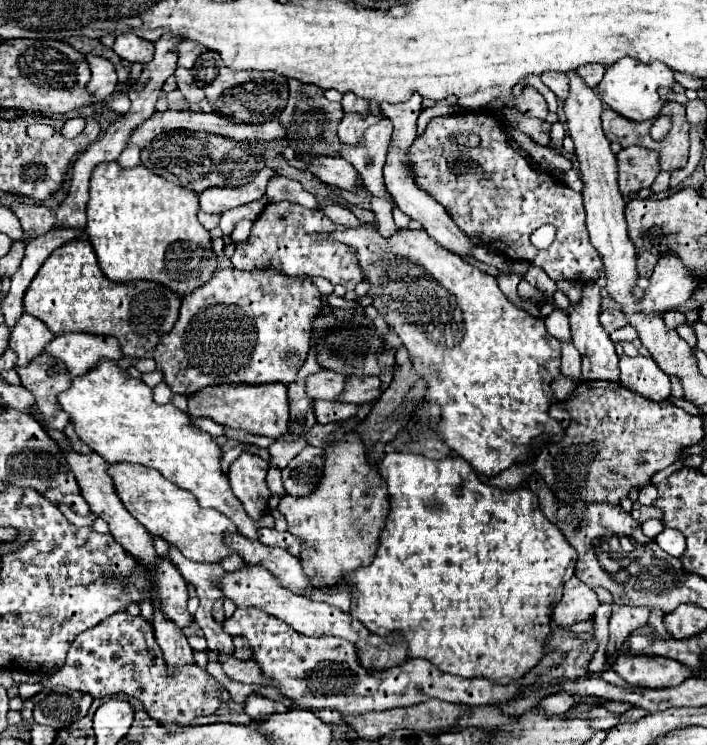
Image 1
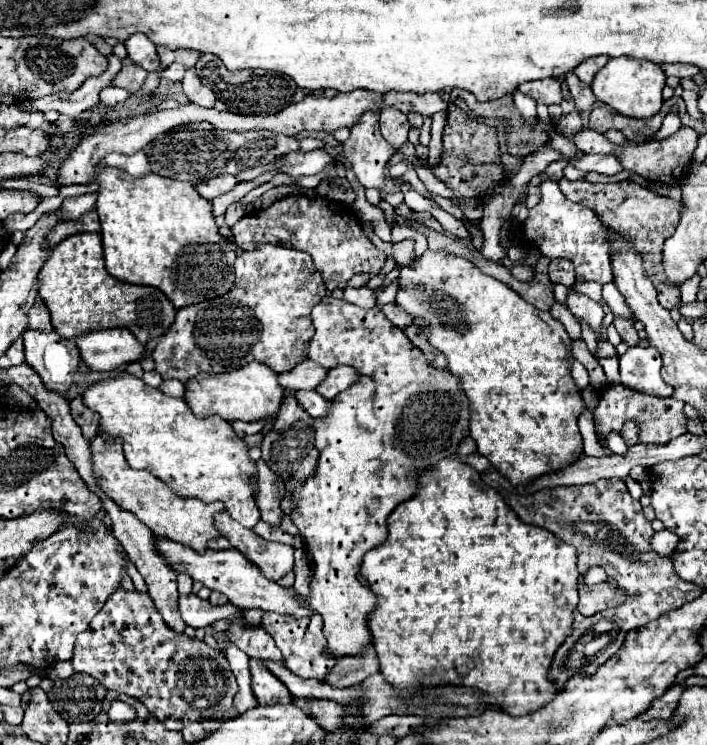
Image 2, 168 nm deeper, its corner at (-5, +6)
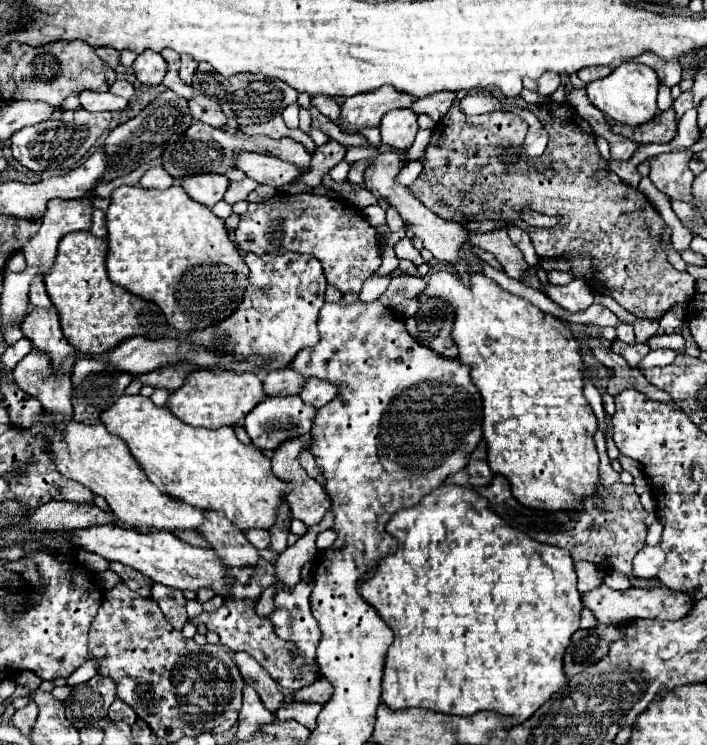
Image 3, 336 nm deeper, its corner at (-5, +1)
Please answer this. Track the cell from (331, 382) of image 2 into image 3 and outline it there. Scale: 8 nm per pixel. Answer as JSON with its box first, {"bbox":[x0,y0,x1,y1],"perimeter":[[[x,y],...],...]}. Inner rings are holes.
{"bbox":[298,379,338,409],"perimeter":[[[306,379],[306,385],[302,387],[302,393],[298,393],[298,397],[306,405],[312,405],[314,409],[324,407],[336,395],[338,395],[336,387],[332,383],[328,383],[328,381],[322,381],[322,379]]]}

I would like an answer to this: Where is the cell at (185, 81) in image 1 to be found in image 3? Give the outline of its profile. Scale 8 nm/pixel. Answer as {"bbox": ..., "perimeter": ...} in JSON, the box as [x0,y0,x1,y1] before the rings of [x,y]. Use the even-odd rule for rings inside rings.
{"bbox":[190,95,226,127],"perimeter":[[[194,95],[194,99],[190,101],[190,113],[196,121],[208,123],[212,127],[224,127],[226,125],[226,115],[222,113],[222,107],[218,105],[218,101],[214,101],[212,97]]]}

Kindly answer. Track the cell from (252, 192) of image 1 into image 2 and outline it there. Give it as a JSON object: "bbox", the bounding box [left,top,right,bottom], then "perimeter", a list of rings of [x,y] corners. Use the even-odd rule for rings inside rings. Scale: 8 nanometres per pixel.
{"bbox":[196,174,238,200],"perimeter":[[[224,174],[224,176],[210,178],[210,180],[206,180],[206,182],[198,182],[198,184],[196,184],[196,190],[198,190],[206,200],[212,200],[212,198],[216,198],[216,196],[220,196],[220,194],[230,192],[236,184],[238,184],[236,176]]]}

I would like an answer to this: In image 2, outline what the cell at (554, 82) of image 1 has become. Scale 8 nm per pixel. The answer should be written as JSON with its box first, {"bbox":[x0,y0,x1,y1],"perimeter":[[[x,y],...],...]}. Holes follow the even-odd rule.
{"bbox":[566,72,596,110],"perimeter":[[[568,72],[568,74],[566,74],[566,82],[568,82],[568,88],[570,88],[570,94],[572,94],[572,98],[574,98],[576,108],[578,108],[578,110],[588,110],[588,108],[592,108],[592,104],[596,102],[596,96],[594,96],[592,88],[586,86],[584,82],[580,82],[574,72]]]}

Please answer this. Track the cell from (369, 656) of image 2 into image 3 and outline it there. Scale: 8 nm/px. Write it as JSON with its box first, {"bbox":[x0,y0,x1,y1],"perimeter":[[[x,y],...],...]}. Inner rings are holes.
{"bbox":[294,677,332,705],"perimeter":[[[322,677],[320,681],[316,681],[314,685],[308,685],[308,687],[304,687],[304,689],[300,689],[300,691],[296,691],[294,693],[294,701],[304,701],[304,703],[320,703],[320,705],[324,705],[330,697],[332,697],[332,687],[330,687],[330,683]]]}

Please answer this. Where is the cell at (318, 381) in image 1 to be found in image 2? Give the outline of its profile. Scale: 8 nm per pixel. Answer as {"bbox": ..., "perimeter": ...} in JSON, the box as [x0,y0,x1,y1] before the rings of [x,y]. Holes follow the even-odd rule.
{"bbox":[278,360,328,390],"perimeter":[[[304,360],[292,372],[278,374],[278,382],[288,390],[292,390],[292,388],[296,388],[296,390],[314,390],[326,378],[326,374],[328,374],[328,368],[322,368],[314,360]]]}

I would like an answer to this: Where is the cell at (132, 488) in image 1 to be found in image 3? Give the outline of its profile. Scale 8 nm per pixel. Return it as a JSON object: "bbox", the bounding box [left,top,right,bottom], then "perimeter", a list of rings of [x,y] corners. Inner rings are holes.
{"bbox":[30,411,204,531],"perimeter":[[[42,411],[32,423],[30,431],[42,433],[48,439],[48,443],[52,445],[50,457],[54,457],[54,463],[64,477],[82,483],[92,493],[106,499],[118,523],[128,523],[132,527],[138,527],[140,531],[198,529],[202,525],[204,511],[160,493],[146,477],[144,469],[130,457],[128,445],[120,437],[110,435],[102,423],[84,425],[76,423],[74,419],[68,419],[62,429],[60,423],[64,423],[64,417]]]}

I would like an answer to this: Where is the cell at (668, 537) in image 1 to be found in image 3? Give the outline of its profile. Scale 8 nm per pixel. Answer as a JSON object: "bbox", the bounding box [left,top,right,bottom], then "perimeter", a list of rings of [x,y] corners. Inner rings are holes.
{"bbox":[634,547,664,579],"perimeter":[[[642,547],[638,551],[638,555],[634,557],[634,577],[638,579],[654,579],[658,569],[664,563],[664,551],[656,547]]]}

